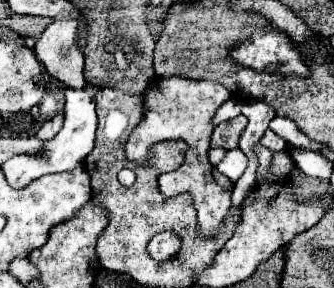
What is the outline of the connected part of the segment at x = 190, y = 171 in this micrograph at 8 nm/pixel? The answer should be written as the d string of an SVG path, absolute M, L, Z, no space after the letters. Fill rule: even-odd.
M156 76L144 92L144 118L132 130L128 144L126 144L128 160L144 162L148 156L148 148L162 142L162 140L188 142L190 150L186 152L184 164L174 172L162 174L158 178L158 184L160 184L160 192L166 198L176 196L176 194L184 194L184 192L190 194L194 208L198 210L198 232L202 232L204 236L214 236L214 232L218 232L218 228L222 228L224 218L230 210L232 188L224 188L212 178L212 174L210 174L212 166L208 162L210 136L214 130L212 116L228 98L230 98L230 92L218 82L188 80L188 78L180 78L180 76L172 76L172 78L158 78Z

